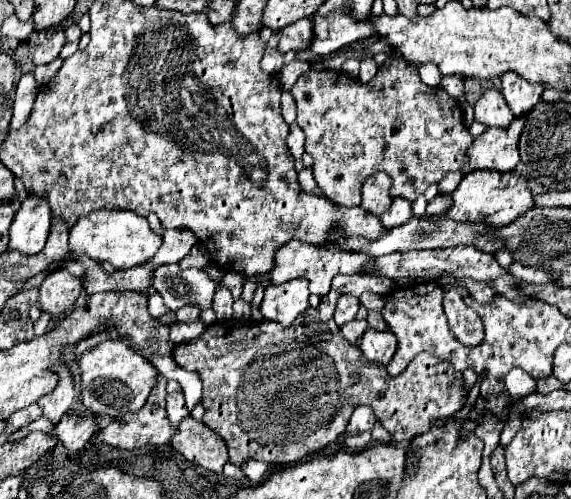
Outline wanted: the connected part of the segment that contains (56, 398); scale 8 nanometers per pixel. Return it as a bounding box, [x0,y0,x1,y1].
[37,359,75,421]

